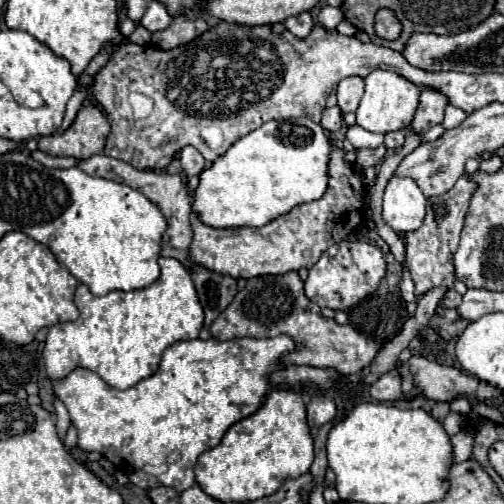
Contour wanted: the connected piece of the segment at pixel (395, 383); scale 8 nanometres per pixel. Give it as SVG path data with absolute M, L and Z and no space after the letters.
M390 370L382 374L372 386L370 386L370 396L380 402L396 402L400 398L400 376L396 370Z

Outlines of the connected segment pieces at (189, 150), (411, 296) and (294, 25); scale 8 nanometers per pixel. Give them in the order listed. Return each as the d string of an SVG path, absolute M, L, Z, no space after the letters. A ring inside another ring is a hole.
M184 146L180 150L180 162L182 162L182 168L188 176L196 176L202 172L206 160L202 158L202 154L194 148L194 146Z
M404 266L402 270L402 278L400 278L400 294L406 302L414 302L416 300L416 294L414 294L414 282L412 282L412 276L408 272L408 268Z
M302 12L298 16L292 16L284 22L286 30L290 30L296 38L308 38L308 34L312 32L314 28L314 22L312 22L312 16L308 12Z

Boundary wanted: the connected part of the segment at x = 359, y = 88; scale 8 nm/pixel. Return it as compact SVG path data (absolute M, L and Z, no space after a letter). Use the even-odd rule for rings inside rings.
M358 76L344 78L344 80L338 84L338 90L336 90L338 106L340 106L342 114L356 112L362 94L364 94L364 80L362 80L362 78L358 78Z

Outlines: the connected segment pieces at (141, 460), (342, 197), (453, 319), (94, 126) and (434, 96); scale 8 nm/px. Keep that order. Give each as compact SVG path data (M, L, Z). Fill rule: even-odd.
M280 334L280 336L276 336L276 338L234 338L234 340L226 340L226 342L216 340L216 338L208 338L208 340L196 338L196 340L176 342L176 344L168 346L168 348L164 350L164 354L162 354L162 362L160 362L158 372L152 374L150 378L140 380L140 382L138 382L136 386L132 386L132 388L114 390L114 388L110 388L96 372L90 372L90 370L86 370L86 368L76 368L76 370L70 372L64 380L54 382L54 392L56 392L56 396L66 404L66 408L68 408L68 412L70 412L72 424L78 428L78 446L80 446L82 450L86 450L86 452L94 452L94 450L96 450L96 452L104 454L118 470L128 470L126 474L128 474L130 482L136 484L136 486L140 486L140 488L170 486L170 488L182 492L182 490L188 490L188 488L192 488L192 486L196 484L194 466L196 466L198 456L200 456L202 452L206 452L206 450L218 446L220 440L222 440L222 436L224 436L224 432L226 432L232 424L236 424L236 422L240 422L240 420L252 416L254 412L258 412L258 410L264 406L264 400L266 400L266 396L268 396L272 390L280 390L280 388L282 388L282 390L292 390L292 392L310 392L310 394L314 394L316 388L310 386L308 382L304 382L304 384L294 384L294 386L274 384L274 382L272 382L272 374L274 374L276 370L284 370L284 368L286 368L284 358L286 358L290 352L294 352L294 350L296 350L296 344L294 344L294 340L292 340L290 336L286 336L286 334Z
M332 150L328 158L328 190L320 200L298 204L288 214L260 228L210 228L198 220L196 214L190 216L194 240L190 244L190 258L194 264L204 266L212 272L232 276L234 280L250 280L256 276L280 276L288 272L298 272L302 268L312 268L318 258L336 242L348 240L364 222L366 210L366 186L362 178L356 176L354 164L346 158L346 150ZM340 184L340 190L334 186Z
M448 308L442 316L434 316L430 318L430 326L442 336L442 338L452 338L462 334L462 330L468 326L466 318L460 318L458 310Z
M98 106L80 108L70 130L54 136L38 138L38 150L52 156L72 156L78 160L100 154L110 132L108 118Z
M422 86L420 88L420 106L418 106L416 116L410 124L412 130L416 130L418 134L424 134L430 126L442 124L446 106L448 106L448 98L440 90Z

